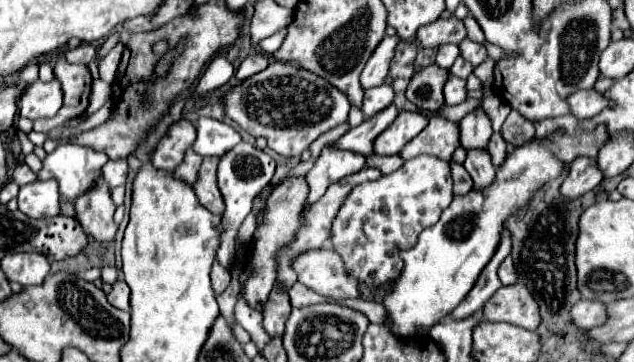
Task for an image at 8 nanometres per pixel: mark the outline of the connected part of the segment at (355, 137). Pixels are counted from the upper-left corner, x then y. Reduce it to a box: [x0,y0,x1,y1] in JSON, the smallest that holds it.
[336,104,398,156]

